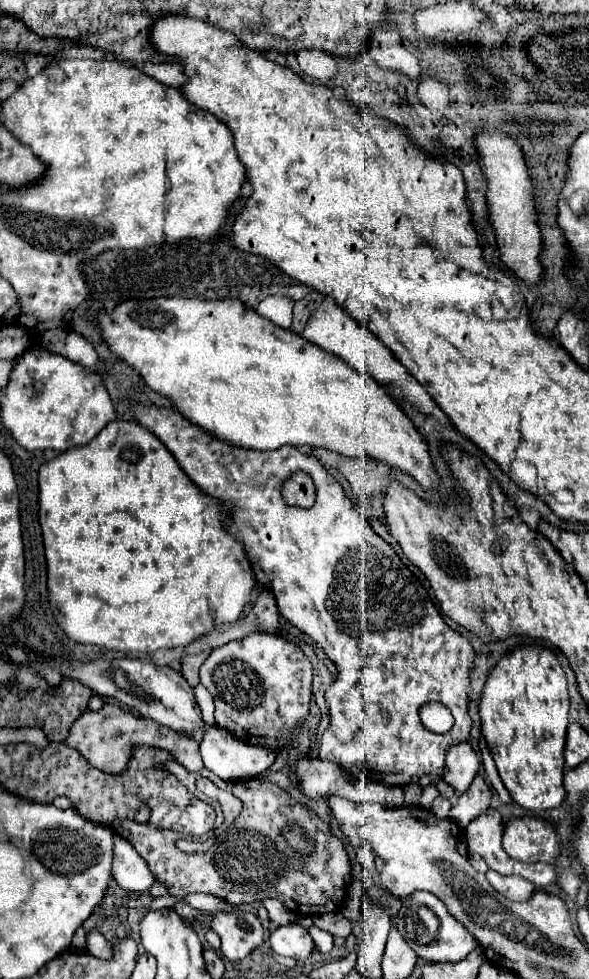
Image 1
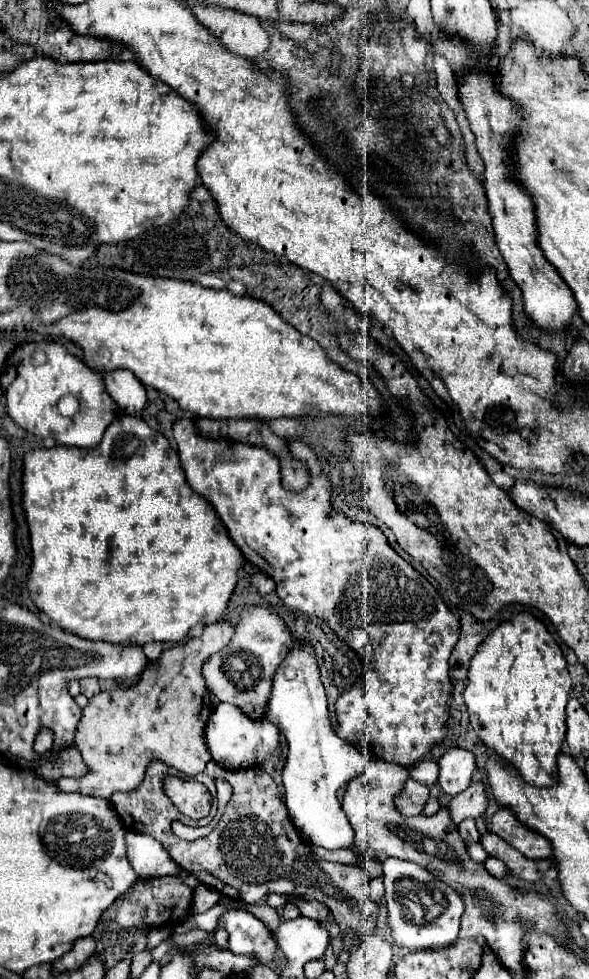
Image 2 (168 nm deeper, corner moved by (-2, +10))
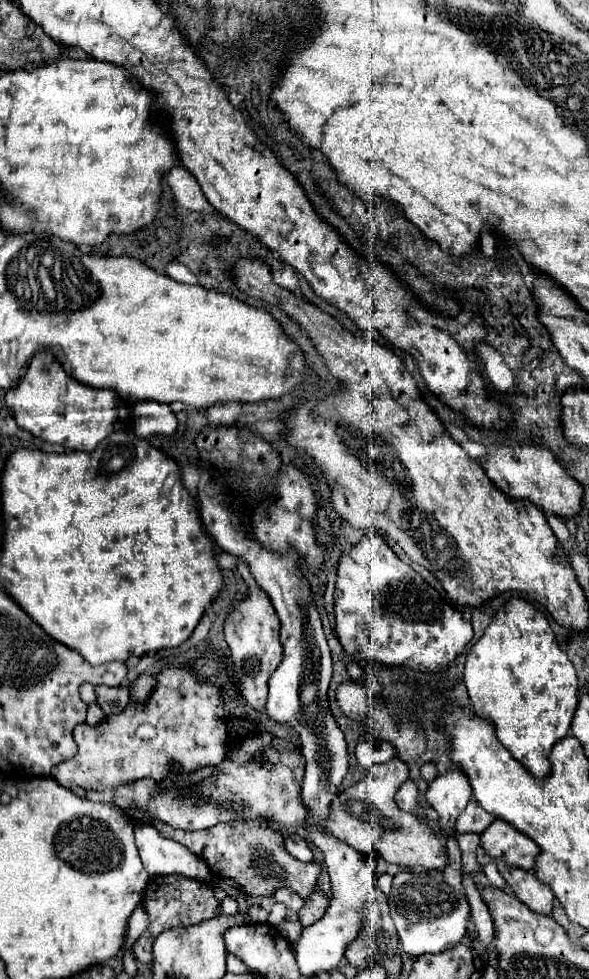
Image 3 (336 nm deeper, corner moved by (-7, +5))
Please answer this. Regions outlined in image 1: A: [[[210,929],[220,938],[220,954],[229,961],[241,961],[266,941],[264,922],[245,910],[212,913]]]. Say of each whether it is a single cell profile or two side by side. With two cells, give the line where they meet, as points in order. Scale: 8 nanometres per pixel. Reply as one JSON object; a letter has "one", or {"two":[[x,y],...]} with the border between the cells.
{"A":"one"}

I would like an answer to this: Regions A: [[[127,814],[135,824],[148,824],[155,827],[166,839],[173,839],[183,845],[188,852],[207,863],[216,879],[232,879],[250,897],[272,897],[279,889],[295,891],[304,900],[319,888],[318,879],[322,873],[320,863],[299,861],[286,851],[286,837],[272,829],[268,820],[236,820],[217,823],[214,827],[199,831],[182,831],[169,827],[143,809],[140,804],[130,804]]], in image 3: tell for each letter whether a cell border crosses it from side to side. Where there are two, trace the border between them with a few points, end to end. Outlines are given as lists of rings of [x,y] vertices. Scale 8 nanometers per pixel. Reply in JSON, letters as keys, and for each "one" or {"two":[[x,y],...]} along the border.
{"A":"one"}

